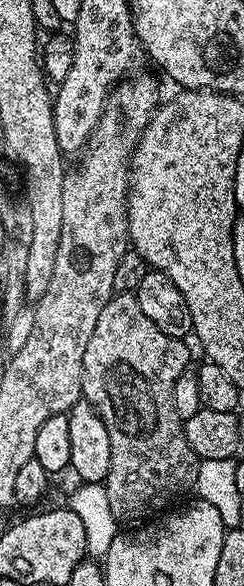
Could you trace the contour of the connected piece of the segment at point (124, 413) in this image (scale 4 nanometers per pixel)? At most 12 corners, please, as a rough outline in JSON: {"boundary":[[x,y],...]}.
{"boundary":[[134,294],[101,310],[83,399],[116,521],[174,505],[199,460],[174,404],[191,356]]}

